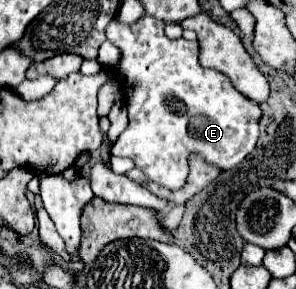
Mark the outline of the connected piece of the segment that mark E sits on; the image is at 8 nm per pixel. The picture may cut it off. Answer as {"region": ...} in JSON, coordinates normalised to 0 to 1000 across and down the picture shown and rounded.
{"region":[[[480,55],[439,90],[378,69],[358,97],[358,125],[412,173],[412,208],[385,242],[426,298],[426,367],[439,408],[432,443],[392,484],[392,512],[426,512],[426,547],[446,547],[500,623],[595,657],[615,651],[635,609],[635,547],[649,526],[682,533],[703,567],[723,567],[743,588],[777,588],[858,519],[872,484],[872,415],[885,394],[878,367],[797,318],[750,249],[676,228],[669,145],[635,145],[622,131],[568,138],[554,125],[554,76],[514,55]]]}

